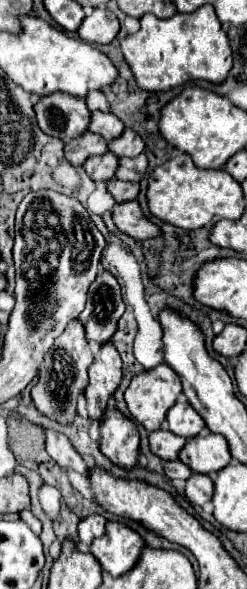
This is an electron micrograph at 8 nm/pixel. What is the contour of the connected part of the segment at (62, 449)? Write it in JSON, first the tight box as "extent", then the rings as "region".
{"extent":[46,430,90,478],"region":[[[46,430],[46,452],[50,454],[50,458],[60,466],[60,468],[72,468],[76,472],[80,472],[84,478],[88,478],[90,470],[86,466],[86,462],[82,460],[82,456],[72,448],[70,440],[60,434],[60,432],[50,432]]]}

